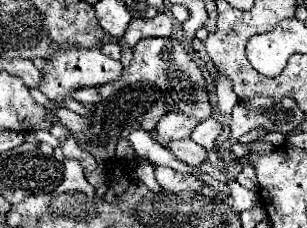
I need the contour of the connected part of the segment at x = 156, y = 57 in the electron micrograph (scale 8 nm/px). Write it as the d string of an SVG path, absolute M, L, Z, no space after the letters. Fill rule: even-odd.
M144 38L134 46L134 60L128 68L122 70L120 78L112 84L104 84L104 86L94 86L94 88L80 88L76 92L72 92L72 98L82 102L82 104L96 104L106 100L108 96L112 96L118 88L124 88L128 84L136 84L136 82L150 82L156 88L160 88L164 92L164 100L168 106L178 106L180 104L180 96L182 96L182 110L174 110L180 114L188 114L194 116L198 122L206 120L212 116L212 104L208 100L208 90L206 90L206 80L202 76L202 64L198 64L188 50L184 48L182 42L174 40L174 38Z

